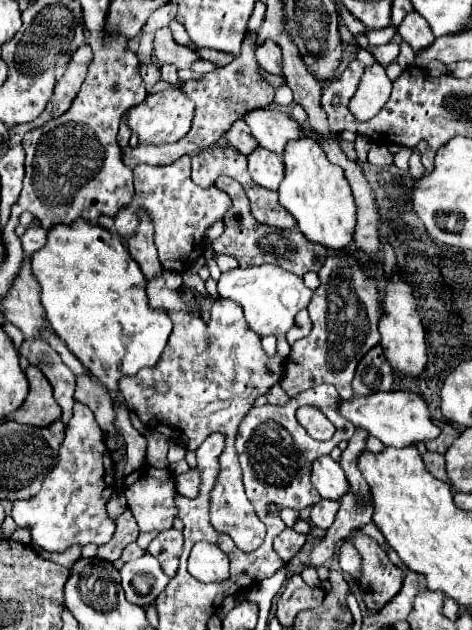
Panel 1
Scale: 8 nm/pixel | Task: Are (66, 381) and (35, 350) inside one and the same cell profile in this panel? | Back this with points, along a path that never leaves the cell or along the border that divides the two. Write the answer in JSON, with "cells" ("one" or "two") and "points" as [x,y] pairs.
{"cells":"one","points":[[54,365]]}

